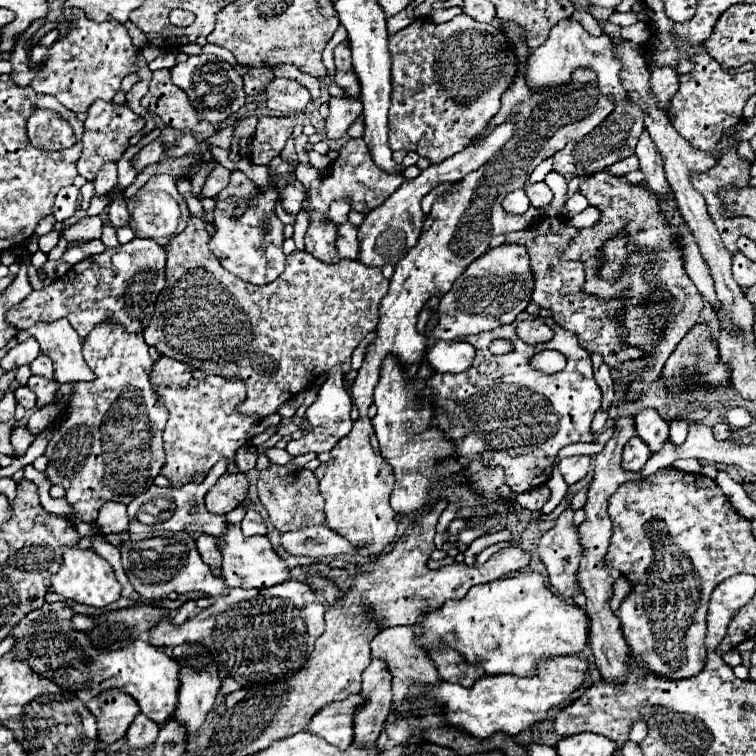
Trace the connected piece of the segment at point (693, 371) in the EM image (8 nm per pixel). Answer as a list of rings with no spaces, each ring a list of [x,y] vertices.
[[[695,326],[673,350],[663,368],[663,378],[691,378],[697,384],[729,384],[729,368],[721,364],[719,350],[709,342],[705,326]]]

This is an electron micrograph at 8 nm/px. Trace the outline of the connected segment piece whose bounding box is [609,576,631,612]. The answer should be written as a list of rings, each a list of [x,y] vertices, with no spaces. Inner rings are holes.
[[[621,576],[613,585],[613,595],[609,601],[613,612],[619,608],[621,602],[628,596],[630,591],[631,583],[624,576]]]

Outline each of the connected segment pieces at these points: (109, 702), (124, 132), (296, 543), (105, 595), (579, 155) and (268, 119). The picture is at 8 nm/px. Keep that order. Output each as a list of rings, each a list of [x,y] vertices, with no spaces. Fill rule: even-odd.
[[[111,690],[93,698],[87,708],[97,718],[97,740],[113,744],[125,736],[129,724],[139,714],[137,702],[129,694]]]
[[[97,100],[93,102],[93,106],[89,108],[87,112],[87,120],[85,120],[85,132],[83,132],[83,154],[77,162],[77,170],[83,178],[87,180],[93,180],[97,170],[107,162],[107,160],[113,160],[117,162],[121,158],[121,154],[125,152],[125,148],[129,146],[129,138],[135,136],[137,132],[143,130],[145,126],[145,120],[141,116],[137,116],[135,112],[131,110],[125,110],[125,104],[111,104],[111,102],[103,102],[103,100]]]
[[[325,524],[281,534],[281,548],[291,556],[309,556],[309,558],[357,552],[357,546],[337,536]]]
[[[69,546],[63,550],[63,562],[65,564],[51,578],[51,588],[63,598],[69,598],[79,604],[93,606],[93,608],[105,608],[121,596],[121,584],[117,582],[111,564],[105,558],[101,558],[95,550]]]
[[[627,102],[623,106],[617,106],[591,134],[587,134],[579,144],[577,142],[569,142],[565,148],[557,150],[553,154],[553,170],[557,170],[559,174],[595,174],[599,170],[603,170],[605,166],[623,160],[627,156],[631,156],[635,152],[635,144],[639,140],[639,134],[643,132],[643,112],[639,110],[637,104]]]
[[[261,116],[257,122],[257,130],[253,136],[253,150],[251,150],[251,162],[255,164],[269,164],[273,156],[277,156],[287,138],[297,125],[295,116]]]

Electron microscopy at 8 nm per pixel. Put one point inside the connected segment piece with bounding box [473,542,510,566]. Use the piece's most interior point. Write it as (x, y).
(482, 558)

